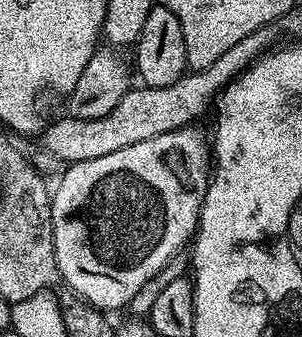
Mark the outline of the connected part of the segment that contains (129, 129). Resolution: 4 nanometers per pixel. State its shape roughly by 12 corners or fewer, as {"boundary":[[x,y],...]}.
{"boundary":[[260,27],[164,88],[130,88],[99,119],[56,119],[43,148],[62,164],[197,123],[279,41]]}

